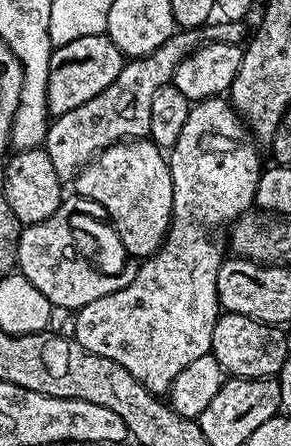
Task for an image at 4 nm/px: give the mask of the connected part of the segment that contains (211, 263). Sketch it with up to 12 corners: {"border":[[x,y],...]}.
{"border":[[224,96],[167,153],[165,244],[76,310],[77,342],[168,394],[223,312],[213,229],[263,170]]}

